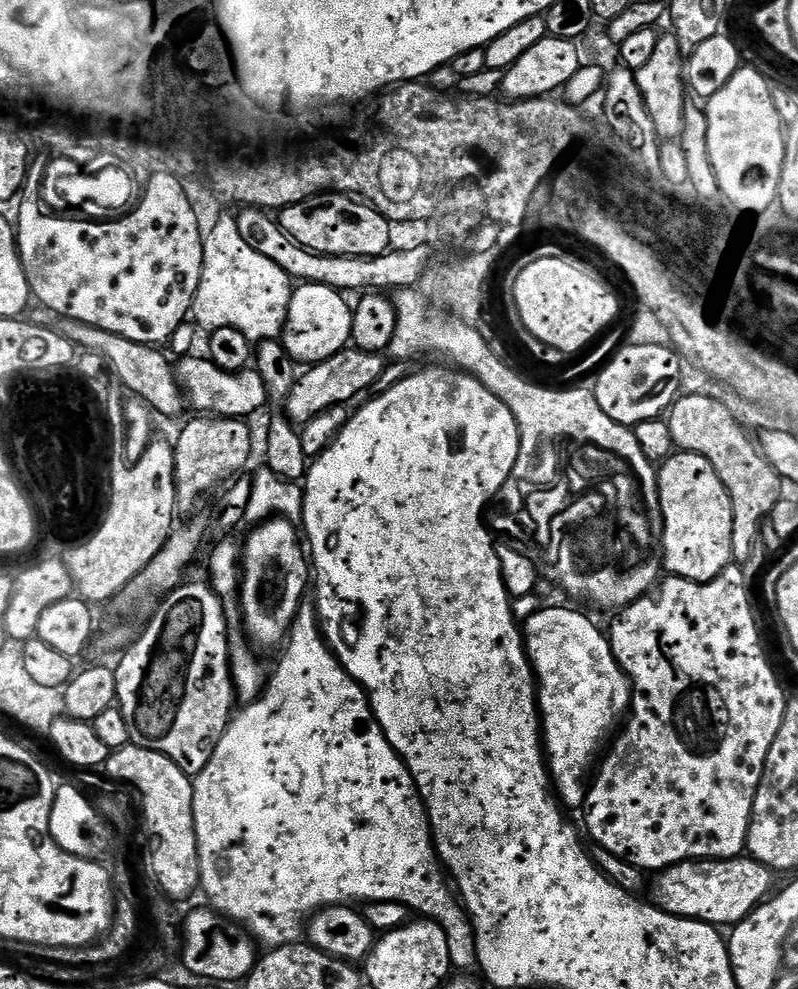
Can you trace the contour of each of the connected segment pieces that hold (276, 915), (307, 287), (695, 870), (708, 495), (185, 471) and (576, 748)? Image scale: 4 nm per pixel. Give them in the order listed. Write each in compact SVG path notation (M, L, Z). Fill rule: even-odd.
M305 602L300 605L298 614L292 623L292 630L286 640L284 653L280 656L280 661L276 664L276 669L271 669L270 675L267 677L263 692L257 700L245 703L244 708L235 713L228 722L228 729L222 734L222 738L218 742L218 746L214 750L214 754L210 758L210 762L206 762L206 766L194 778L192 789L194 790L194 826L196 827L196 841L198 842L198 862L200 863L200 888L209 896L211 907L215 908L222 916L227 916L236 924L241 924L248 931L249 936L256 941L257 945L263 946L265 949L281 948L283 944L295 944L305 935L306 925L313 916L322 908L335 908L337 906L352 906L357 902L355 900L364 900L363 902L398 902L404 904L413 913L419 914L421 917L433 920L438 926L442 926L442 930L448 939L450 946L450 954L452 955L453 969L459 970L461 973L471 973L471 968L475 969L478 965L478 950L476 949L476 929L473 928L471 919L461 901L454 895L453 889L450 887L449 881L446 879L445 869L442 867L437 855L436 845L432 838L432 825L428 822L428 813L425 809L424 802L420 798L420 791L416 789L414 778L410 774L410 770L405 766L404 760L397 749L393 748L392 741L386 738L386 734L380 729L380 724L376 720L376 716L372 713L372 705L370 697L364 691L364 687L359 684L351 674L340 663L336 653L328 647L328 641L324 639L324 633L320 627L320 618L316 615L316 605L312 602Z
M301 283L292 293L289 302L288 317L285 318L282 343L285 350L296 359L297 365L311 366L338 354L349 347L352 338L353 305L344 301L345 293L323 283Z
M737 858L734 860L684 860L680 864L671 864L655 877L656 885L652 892L657 908L664 909L672 916L684 916L687 920L701 920L704 924L713 926L735 926L742 922L754 911L758 905L763 904L773 891L772 879L774 873L765 864L760 864L751 858Z
M676 450L670 459L659 465L656 485L660 491L658 516L662 521L663 567L673 576L699 584L718 578L718 574L733 563L734 514L722 478L718 478L714 466L710 466L706 458Z
M196 414L174 440L174 482L176 483L176 511L181 517L191 517L196 503L204 492L215 484L223 485L248 464L252 456L252 432L247 419L236 419L218 415ZM224 480L224 481L223 481ZM192 512L192 513L191 513Z
M544 608L529 618L528 625L525 623L522 631L538 685L540 727L548 775L552 778L554 792L561 805L568 810L580 810L588 798L589 785L586 781L597 771L598 757L609 747L614 733L621 727L622 718L629 715L632 707L632 684L614 658L612 642L605 629L603 632L590 617L583 616L572 608Z

